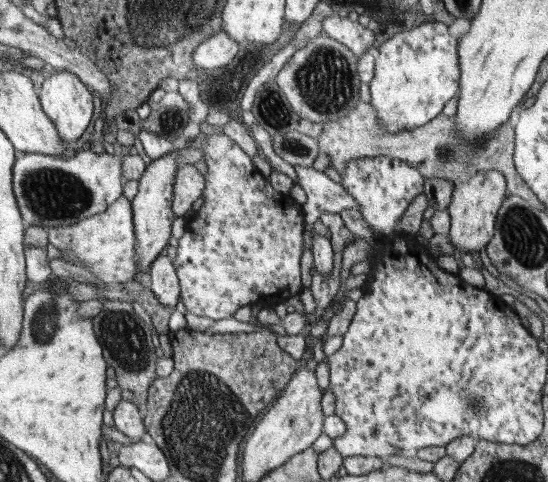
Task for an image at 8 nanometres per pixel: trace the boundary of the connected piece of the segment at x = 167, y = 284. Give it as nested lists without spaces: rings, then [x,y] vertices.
[[[165,253],[162,254],[151,266],[151,286],[149,287],[159,304],[167,308],[176,308],[181,294],[180,278],[176,274],[173,260]]]

